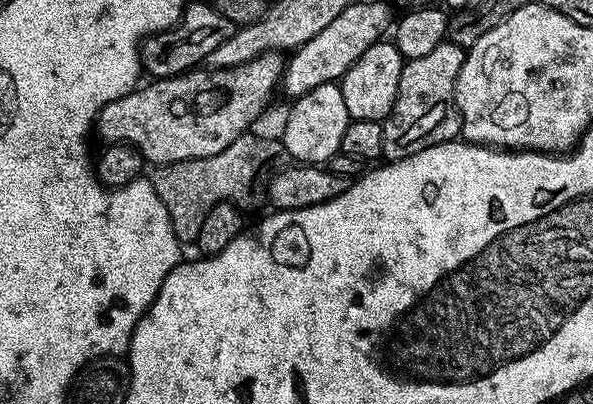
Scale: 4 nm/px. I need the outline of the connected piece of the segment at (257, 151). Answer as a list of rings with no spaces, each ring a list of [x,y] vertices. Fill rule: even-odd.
[[[245,132],[212,157],[191,158],[156,168],[157,176],[152,176],[151,182],[163,205],[167,205],[178,242],[185,245],[196,242],[204,218],[217,203],[230,201],[243,211],[264,205],[270,181],[282,168],[290,166],[291,160],[280,138],[254,133]]]

